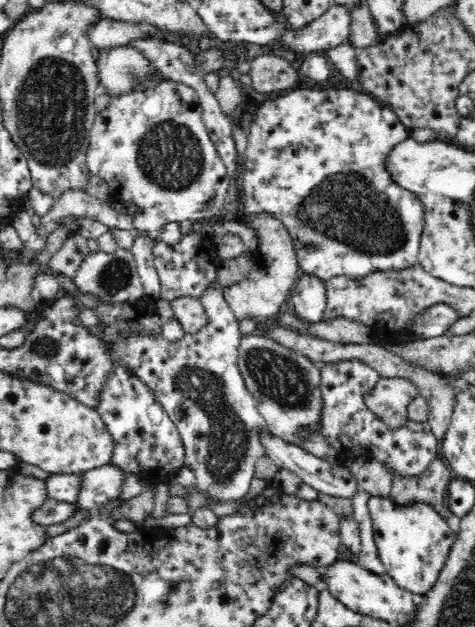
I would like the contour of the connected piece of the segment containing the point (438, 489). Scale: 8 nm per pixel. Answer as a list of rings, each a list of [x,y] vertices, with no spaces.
[[[439,456],[421,475],[404,478],[394,476],[389,497],[396,507],[428,503],[440,515],[447,502],[448,482],[453,478],[453,472]]]

